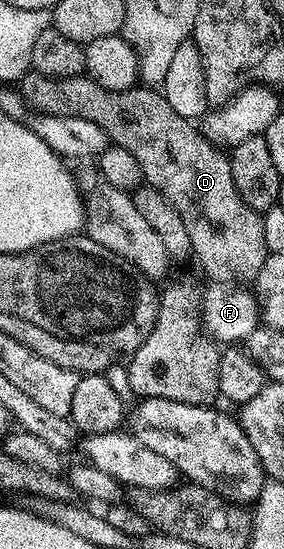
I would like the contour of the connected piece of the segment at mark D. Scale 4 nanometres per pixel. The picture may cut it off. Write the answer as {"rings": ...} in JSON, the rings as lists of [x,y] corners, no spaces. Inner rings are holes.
{"rings":[[[27,73],[19,80],[21,98],[31,111],[38,115],[73,117],[92,121],[103,129],[106,140],[112,146],[127,149],[139,163],[141,178],[150,187],[160,191],[164,199],[179,213],[183,229],[187,229],[188,250],[193,251],[203,274],[210,284],[249,285],[256,280],[259,269],[263,269],[266,257],[265,238],[261,225],[262,216],[251,210],[239,197],[235,181],[231,177],[228,158],[208,139],[195,130],[190,120],[173,114],[160,90],[149,85],[130,87],[127,91],[108,91],[88,77],[76,75],[70,79],[47,79],[36,73]]]}

